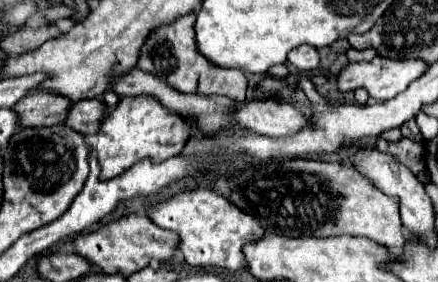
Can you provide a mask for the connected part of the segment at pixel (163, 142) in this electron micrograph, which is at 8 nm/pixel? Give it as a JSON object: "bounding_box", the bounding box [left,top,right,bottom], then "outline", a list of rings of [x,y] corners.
{"bounding_box":[97,95,191,179],"outline":[[[139,95],[135,99],[121,97],[117,107],[103,119],[103,127],[97,135],[97,159],[101,167],[101,179],[113,179],[117,175],[123,175],[131,165],[137,161],[149,157],[155,161],[169,159],[171,155],[179,155],[187,135],[191,131],[191,123],[183,117],[175,115],[173,111],[167,111],[167,107],[161,107],[157,99],[151,99],[149,95]]]}

